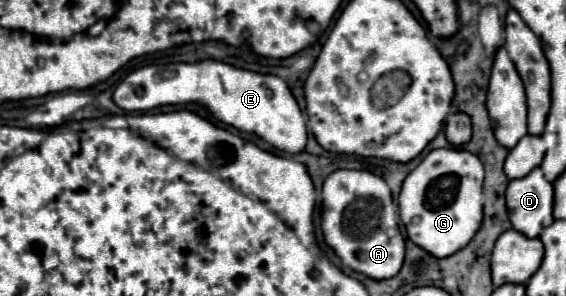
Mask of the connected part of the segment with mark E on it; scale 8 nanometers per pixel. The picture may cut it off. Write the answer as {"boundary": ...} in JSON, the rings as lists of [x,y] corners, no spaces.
{"boundary":[[[215,59],[197,63],[147,65],[135,69],[117,85],[113,101],[125,111],[149,111],[151,107],[159,105],[201,103],[219,121],[233,125],[239,131],[257,133],[261,139],[285,153],[299,153],[307,143],[305,119],[291,89],[281,77],[247,71]]]}

